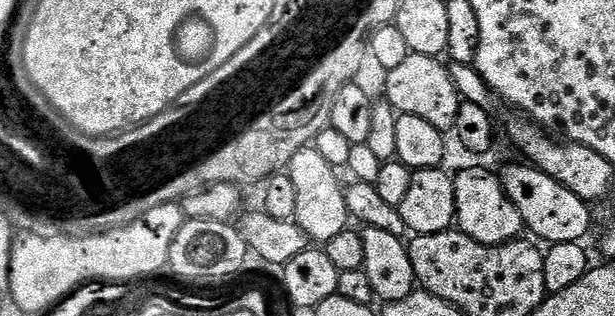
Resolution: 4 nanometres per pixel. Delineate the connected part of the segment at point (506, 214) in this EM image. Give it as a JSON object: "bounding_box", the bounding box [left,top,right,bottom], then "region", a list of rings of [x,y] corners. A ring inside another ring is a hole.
{"bounding_box":[453,166,524,246],"region":[[[470,166],[459,174],[453,175],[454,203],[456,204],[457,229],[463,230],[472,240],[489,246],[499,246],[505,242],[513,242],[523,233],[524,223],[516,204],[508,200],[502,187],[501,177],[482,166]]]}

